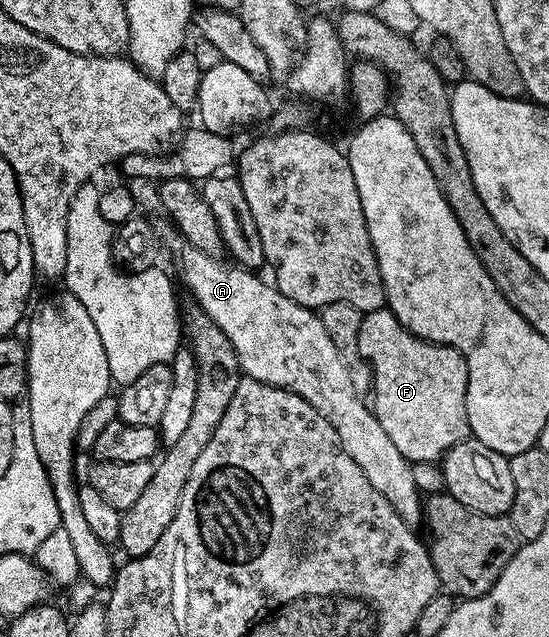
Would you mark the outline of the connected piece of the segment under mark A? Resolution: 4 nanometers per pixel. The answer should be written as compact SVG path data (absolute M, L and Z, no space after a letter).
M190 246L182 247L181 274L185 278L185 284L193 291L193 296L198 307L204 310L209 318L231 338L231 346L241 363L242 373L250 380L267 382L280 388L290 388L299 398L311 402L327 422L339 434L339 442L351 458L355 458L355 466L363 470L367 482L375 486L395 506L395 514L403 518L410 526L417 526L423 520L423 493L415 486L415 478L411 475L411 462L403 454L399 454L395 442L391 442L387 430L379 426L379 418L373 413L372 407L363 401L362 393L355 390L351 382L351 374L339 354L335 350L335 342L323 330L323 322L320 315L312 308L299 306L299 302L291 302L268 279L260 280L256 271L238 266L225 258L218 258L211 254L205 254L203 250Z

